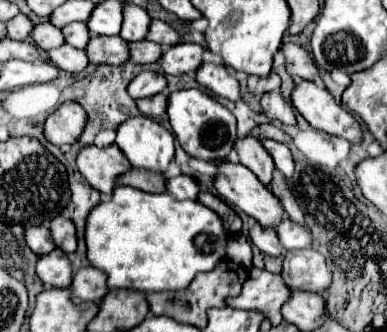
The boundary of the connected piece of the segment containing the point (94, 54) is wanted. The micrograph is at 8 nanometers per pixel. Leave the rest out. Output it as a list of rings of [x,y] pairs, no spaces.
[[[118,35],[114,37],[92,37],[86,45],[88,61],[94,65],[106,63],[106,65],[118,65],[128,61],[126,55],[126,41]]]

